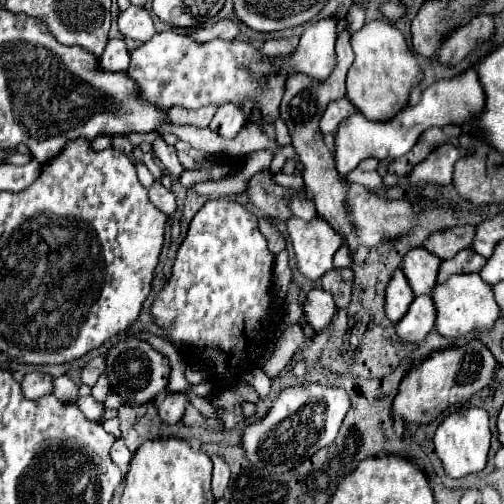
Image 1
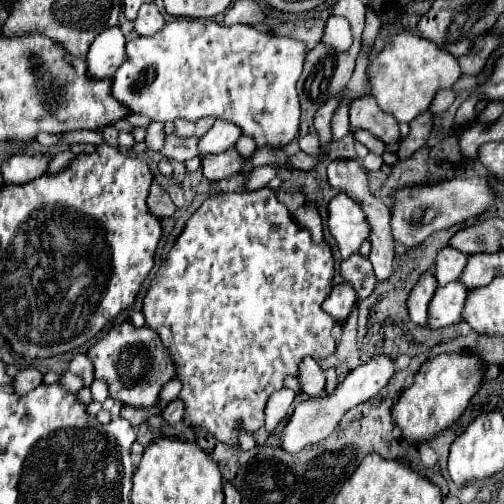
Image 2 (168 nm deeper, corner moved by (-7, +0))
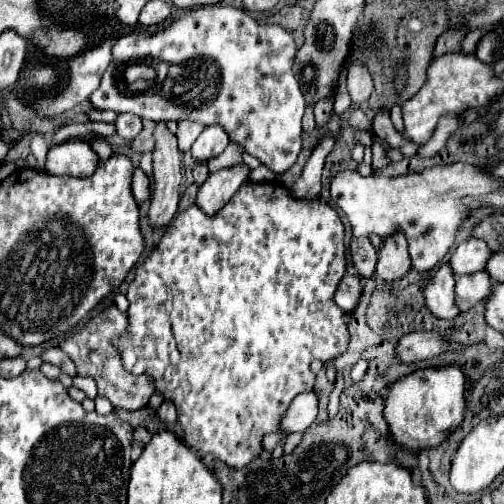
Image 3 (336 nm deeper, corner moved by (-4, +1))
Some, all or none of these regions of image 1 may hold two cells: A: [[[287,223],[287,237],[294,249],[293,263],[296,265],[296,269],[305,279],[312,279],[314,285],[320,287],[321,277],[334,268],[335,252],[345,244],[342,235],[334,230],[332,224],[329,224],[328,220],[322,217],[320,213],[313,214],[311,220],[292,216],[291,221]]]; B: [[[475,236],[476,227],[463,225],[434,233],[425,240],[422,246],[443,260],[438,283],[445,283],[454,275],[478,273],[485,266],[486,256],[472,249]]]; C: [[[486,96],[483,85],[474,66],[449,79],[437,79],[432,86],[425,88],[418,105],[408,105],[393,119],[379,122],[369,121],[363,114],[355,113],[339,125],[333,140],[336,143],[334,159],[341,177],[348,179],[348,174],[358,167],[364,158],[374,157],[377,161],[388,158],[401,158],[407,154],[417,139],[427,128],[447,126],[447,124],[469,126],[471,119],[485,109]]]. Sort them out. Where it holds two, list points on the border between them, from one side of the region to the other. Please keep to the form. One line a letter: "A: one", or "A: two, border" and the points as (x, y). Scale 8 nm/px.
A: one
B: two, border (471, 248), (460, 249), (451, 257), (443, 260)
C: one

